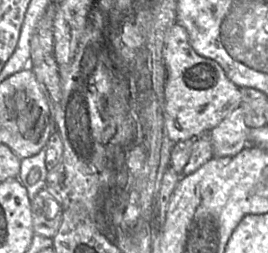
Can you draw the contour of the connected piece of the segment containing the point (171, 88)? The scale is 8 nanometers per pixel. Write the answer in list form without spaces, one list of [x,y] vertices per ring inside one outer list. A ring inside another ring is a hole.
[[[173,24],[164,36],[162,58],[166,81],[162,104],[164,134],[175,144],[208,134],[241,106],[241,93],[215,61],[198,55],[191,47],[186,29]]]

